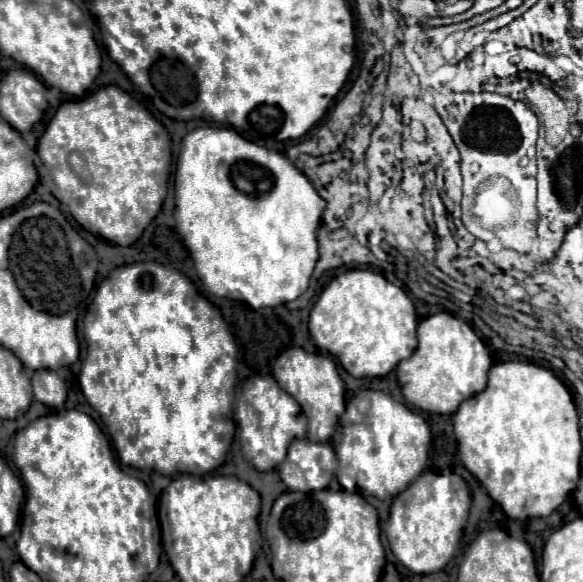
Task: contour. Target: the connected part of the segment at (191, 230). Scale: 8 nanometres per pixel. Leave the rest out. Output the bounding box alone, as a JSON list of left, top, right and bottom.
[174,128,326,310]

